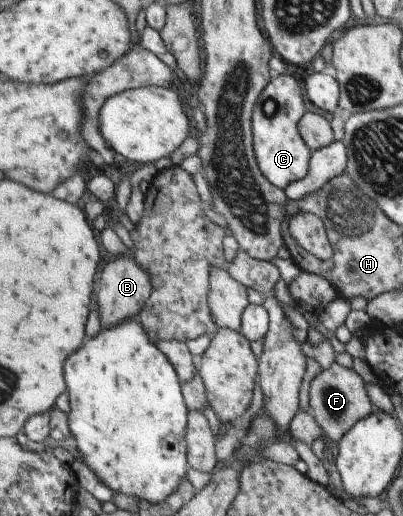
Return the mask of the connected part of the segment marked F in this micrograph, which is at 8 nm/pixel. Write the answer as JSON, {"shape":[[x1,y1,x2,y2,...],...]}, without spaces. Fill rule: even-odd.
{"shape":[[337,361,329,369,317,374,310,383,309,412,325,431,328,441,341,441,356,421,367,417,374,409,375,407,369,402,361,377,353,369,349,369]]}

